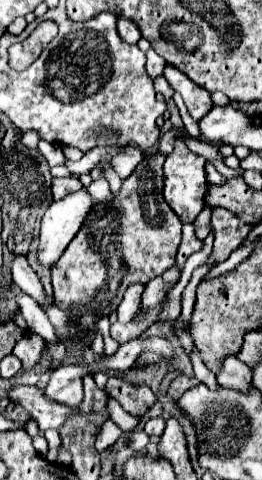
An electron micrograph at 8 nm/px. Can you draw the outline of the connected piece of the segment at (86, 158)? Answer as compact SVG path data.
M117 144L111 146L96 146L84 154L81 160L73 162L67 160L64 164L72 174L89 174L89 172L101 161L105 154L117 155L124 146Z

